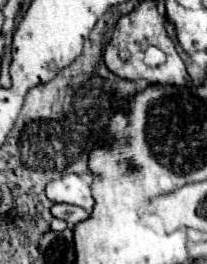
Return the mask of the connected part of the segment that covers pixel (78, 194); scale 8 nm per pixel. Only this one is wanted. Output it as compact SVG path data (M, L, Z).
M64 175L56 181L50 181L46 185L46 197L54 203L68 203L68 205L78 205L86 211L92 209L94 199L90 193L90 185L78 177L78 175Z

